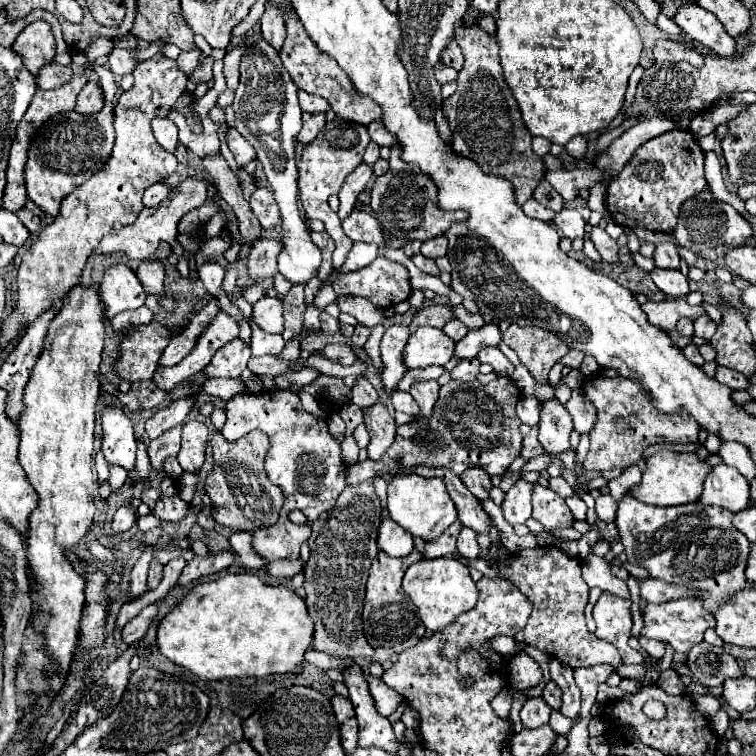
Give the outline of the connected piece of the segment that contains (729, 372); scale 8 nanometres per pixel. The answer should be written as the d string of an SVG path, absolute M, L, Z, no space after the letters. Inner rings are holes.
M720 366L716 370L716 380L730 386L732 390L748 390L750 388L750 378L746 374L740 374L740 372L736 372L732 368L724 368L724 366Z

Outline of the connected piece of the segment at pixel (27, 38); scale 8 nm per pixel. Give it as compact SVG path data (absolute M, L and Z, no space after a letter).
M44 20L28 24L18 34L12 48L22 56L26 70L38 76L40 68L46 64L52 64L56 56L56 42L54 42L50 24Z

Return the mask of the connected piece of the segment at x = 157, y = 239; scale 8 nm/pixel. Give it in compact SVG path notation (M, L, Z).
M188 178L184 180L180 186L174 188L172 194L168 194L168 198L164 198L164 202L160 202L156 208L144 208L136 222L130 224L130 226L124 226L120 230L112 230L110 234L106 234L100 242L100 246L96 248L96 254L108 254L108 252L124 252L128 258L132 260L150 260L156 250L158 250L158 244L164 240L164 242L176 242L176 236L178 236L178 220L202 206L206 202L206 196L208 196L208 182L206 180L200 180L200 178Z

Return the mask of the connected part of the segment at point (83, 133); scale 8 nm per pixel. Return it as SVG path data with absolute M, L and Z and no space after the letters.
M95 64L94 71L105 93L104 108L98 114L88 114L88 116L80 116L78 112L68 112L52 118L40 128L28 150L28 162L24 170L28 198L52 218L56 218L62 198L66 198L76 186L92 178L92 174L96 174L112 154L112 146L114 146L112 101L117 90L115 76L106 66Z

